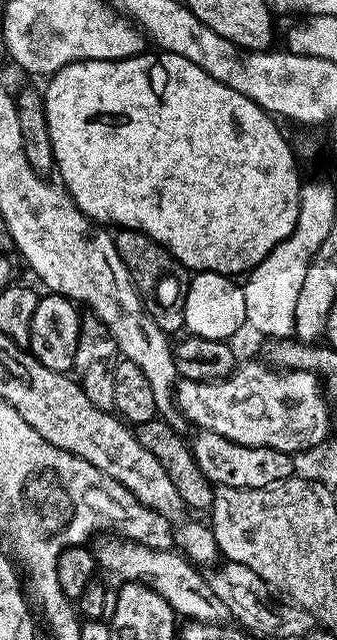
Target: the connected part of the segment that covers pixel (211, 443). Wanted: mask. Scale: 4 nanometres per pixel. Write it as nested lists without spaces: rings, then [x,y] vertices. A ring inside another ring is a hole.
[[[199,429],[193,440],[193,452],[197,467],[210,479],[212,485],[241,487],[242,489],[260,489],[285,481],[296,472],[292,454],[282,453],[269,447],[253,447],[233,443],[208,429]]]

